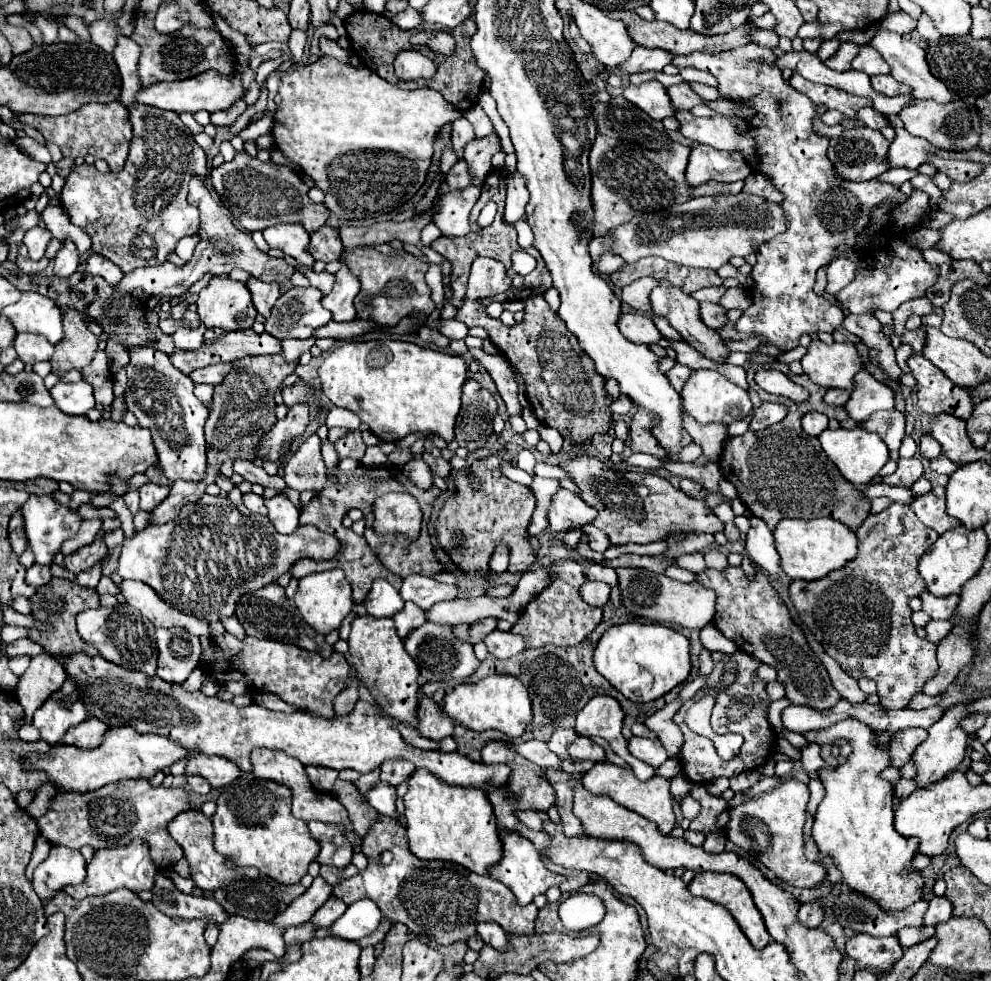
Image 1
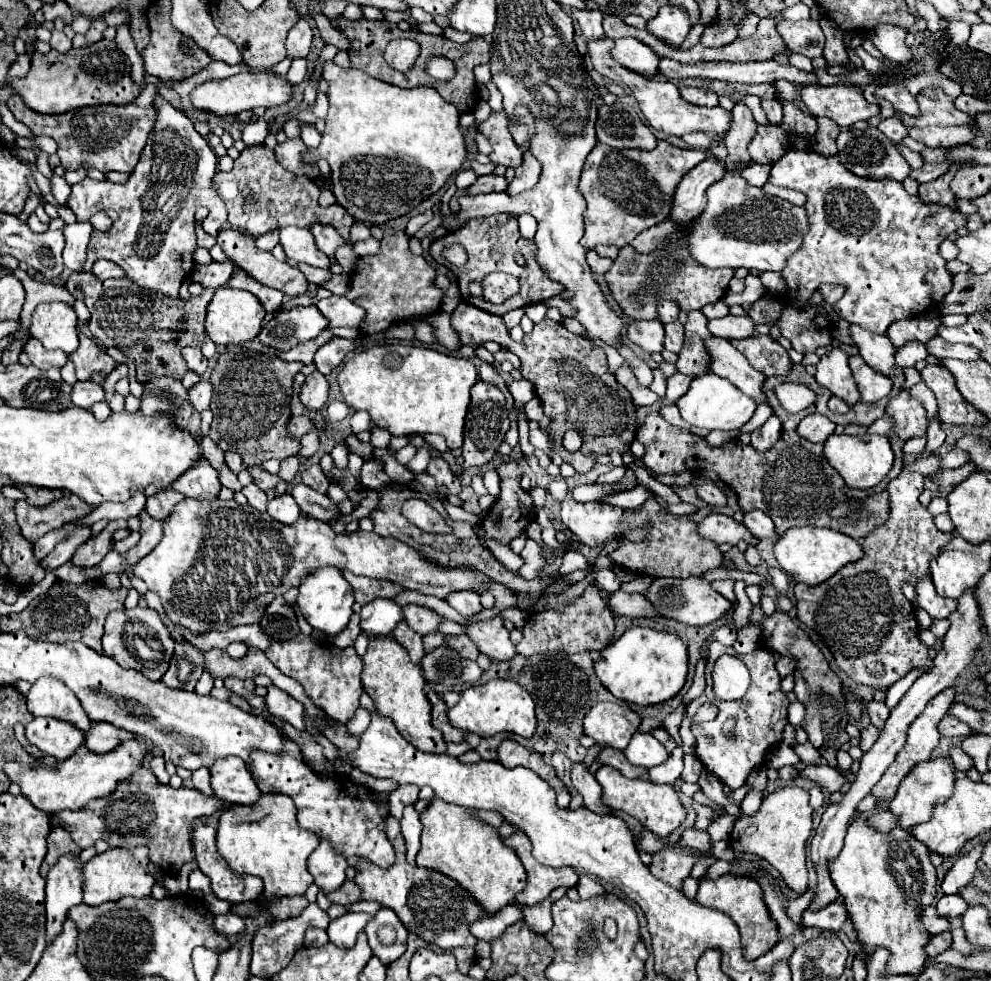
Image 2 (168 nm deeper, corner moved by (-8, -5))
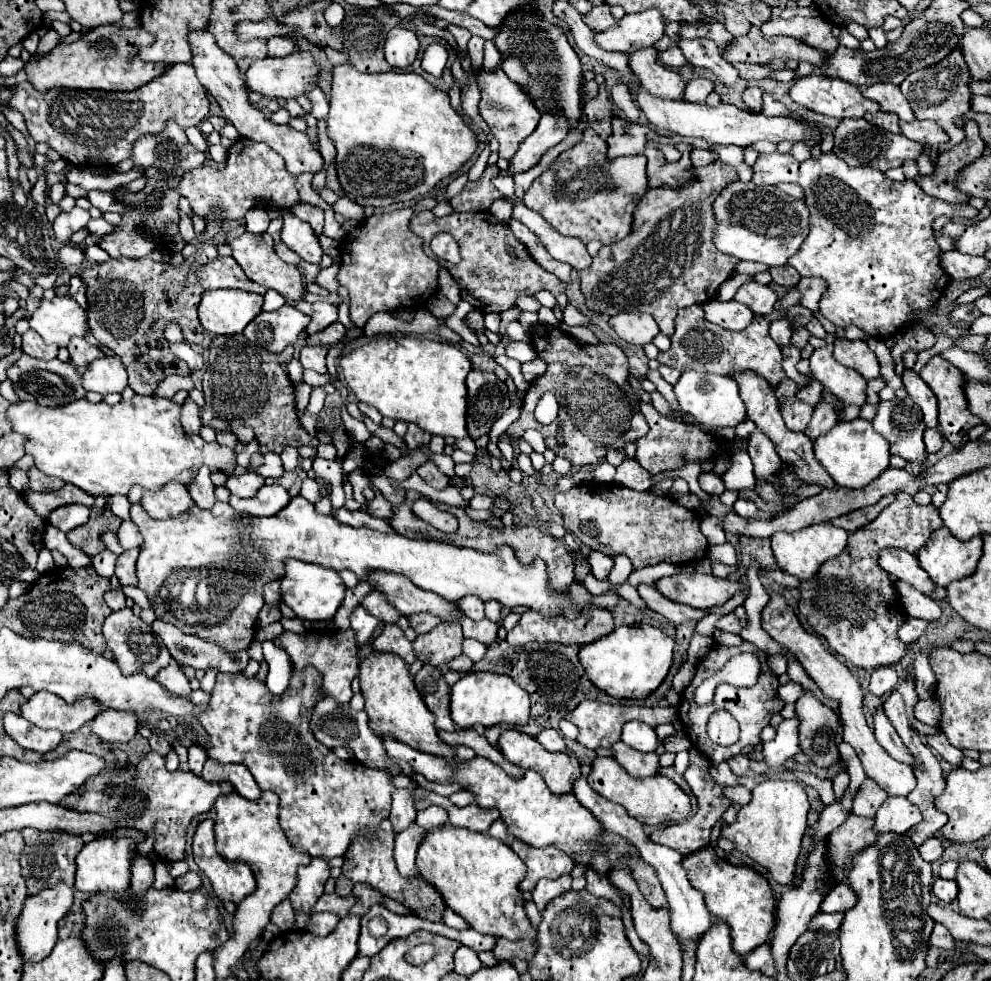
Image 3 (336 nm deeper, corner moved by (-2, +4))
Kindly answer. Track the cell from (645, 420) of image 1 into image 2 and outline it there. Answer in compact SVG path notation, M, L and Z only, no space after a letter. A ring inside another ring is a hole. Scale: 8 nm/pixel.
M793 365L791 373L787 377L769 377L765 383L765 395L769 399L769 405L774 410L774 414L781 419L783 423L783 431L781 431L781 439L777 441L777 445L773 449L769 449L765 455L759 455L751 445L743 445L739 439L727 441L719 447L711 447L703 437L697 437L693 433L689 433L687 429L679 429L669 425L659 413L651 413L647 415L645 423L639 427L637 431L637 441L645 445L647 453L641 459L641 463L645 467L649 467L655 473L683 473L683 471L713 471L721 477L723 483L727 483L729 487L735 489L737 493L737 501L741 505L743 511L753 511L759 509L763 513L767 513L773 523L775 523L775 533L783 535L787 529L793 527L803 527L803 525L811 525L811 527L829 527L835 529L839 533L845 533L853 539L863 539L865 535L869 535L873 529L881 527L887 519L889 519L889 495L887 491L865 497L863 499L863 509L855 515L849 515L847 519L831 519L827 515L827 511L839 503L839 499L843 501L843 479L837 475L837 471L827 463L827 459L823 457L823 447L815 445L815 443L807 443L803 437L797 435L795 427L799 425L799 421L809 415L809 413L821 413L825 417L829 417L833 423L857 423L857 425L871 425L875 419L879 419L885 413L885 405L887 401L899 393L905 375L903 369L897 367L893 379L893 389L887 397L875 401L875 403L865 403L859 401L855 403L849 413L839 415L829 411L827 401L829 401L829 391L825 387L821 387L813 375L809 375L805 371L803 365ZM779 383L801 383L805 387L809 387L815 395L817 401L807 407L801 413L787 413L781 405L779 399L775 397L775 385Z

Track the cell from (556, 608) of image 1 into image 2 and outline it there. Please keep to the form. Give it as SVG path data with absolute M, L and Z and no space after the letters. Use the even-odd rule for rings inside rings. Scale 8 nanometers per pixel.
M589 585L567 609L563 611L543 611L531 615L527 625L523 627L523 639L517 643L517 653L523 657L531 657L535 653L545 651L563 651L563 653L581 653L581 651L603 651L615 633L613 613L603 601L599 589Z

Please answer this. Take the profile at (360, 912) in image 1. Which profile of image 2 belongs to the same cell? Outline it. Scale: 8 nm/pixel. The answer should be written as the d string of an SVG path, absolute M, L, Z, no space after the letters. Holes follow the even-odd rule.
M345 913L331 921L331 927L327 927L327 935L329 935L331 943L335 943L337 947L349 949L355 945L357 933L363 931L363 927L369 919L371 919L371 915L367 915L367 913Z

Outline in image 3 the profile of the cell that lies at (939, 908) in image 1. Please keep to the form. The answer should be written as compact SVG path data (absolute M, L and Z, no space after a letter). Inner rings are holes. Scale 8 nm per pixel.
M937 878L935 884L933 884L933 894L943 900L943 902L953 902L957 898L957 882L955 880L943 880L943 878Z

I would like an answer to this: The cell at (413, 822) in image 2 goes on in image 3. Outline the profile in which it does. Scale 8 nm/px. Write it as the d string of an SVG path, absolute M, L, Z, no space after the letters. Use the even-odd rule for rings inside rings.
M411 822L409 828L405 828L403 832L399 832L395 836L395 862L397 862L397 870L403 876L417 874L415 852L417 852L417 846L419 846L423 834L425 834L425 830L421 826L417 826L417 822Z

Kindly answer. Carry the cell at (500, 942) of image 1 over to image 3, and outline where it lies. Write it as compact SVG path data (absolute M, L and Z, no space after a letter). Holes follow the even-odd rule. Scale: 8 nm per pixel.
M445 910L445 924L451 926L451 928L457 928L457 930L463 930L463 928L469 928L469 922L465 922L465 918L461 918L459 914L455 914L453 910Z

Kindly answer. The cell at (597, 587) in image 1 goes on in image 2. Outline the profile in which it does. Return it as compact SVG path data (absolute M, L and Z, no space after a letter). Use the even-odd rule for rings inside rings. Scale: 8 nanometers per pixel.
M617 591L615 595L609 597L609 609L615 615L625 615L625 617L659 617L657 609L645 595L625 593L625 591Z

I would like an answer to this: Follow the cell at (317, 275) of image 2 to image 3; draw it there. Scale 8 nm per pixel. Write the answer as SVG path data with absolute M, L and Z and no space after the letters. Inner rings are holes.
M283 242L275 244L275 250L277 250L277 256L279 256L283 262L289 262L289 264L295 264L295 266L301 262L301 258L299 258L293 250L289 250Z

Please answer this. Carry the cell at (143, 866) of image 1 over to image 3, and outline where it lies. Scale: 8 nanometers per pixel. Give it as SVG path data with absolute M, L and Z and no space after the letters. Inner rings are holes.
M105 838L93 840L83 846L77 854L77 874L75 888L81 892L97 894L97 892L127 892L131 886L131 862L135 856L135 840L133 838Z

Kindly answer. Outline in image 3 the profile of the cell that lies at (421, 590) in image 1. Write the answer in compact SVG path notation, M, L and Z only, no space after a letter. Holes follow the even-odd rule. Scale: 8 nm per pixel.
M467 596L467 598L457 600L457 604L459 604L459 608L463 610L463 614L469 616L471 620L481 620L481 616L485 616L485 614L483 614L483 602L481 602L481 598Z

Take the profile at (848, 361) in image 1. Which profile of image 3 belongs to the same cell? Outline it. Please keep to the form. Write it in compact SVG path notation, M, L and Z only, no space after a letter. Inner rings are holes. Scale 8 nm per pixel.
M828 333L825 340L827 346L819 348L811 356L811 374L819 380L827 392L831 392L839 402L863 406L865 404L865 386L867 382L851 368L841 366L833 358L835 334Z

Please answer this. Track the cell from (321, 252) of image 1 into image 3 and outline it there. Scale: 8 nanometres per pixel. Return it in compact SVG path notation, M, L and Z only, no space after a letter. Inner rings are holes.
M297 204L297 206L293 206L291 212L293 212L295 216L299 216L301 220L309 222L311 228L313 228L313 232L315 232L317 236L323 234L323 218L325 218L325 214L323 214L321 208L309 206L309 204Z

